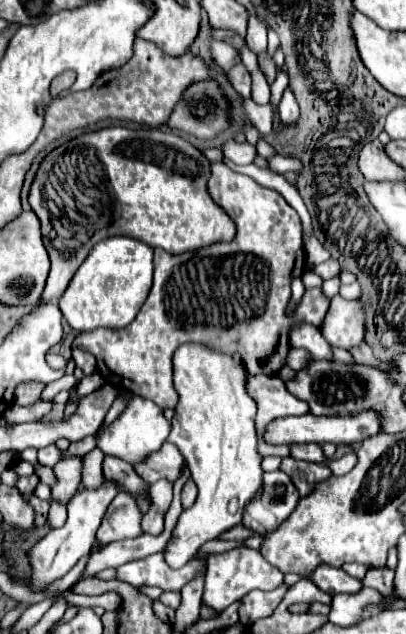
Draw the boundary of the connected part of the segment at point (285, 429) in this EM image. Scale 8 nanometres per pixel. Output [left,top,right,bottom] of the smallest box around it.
[265,409,381,445]

